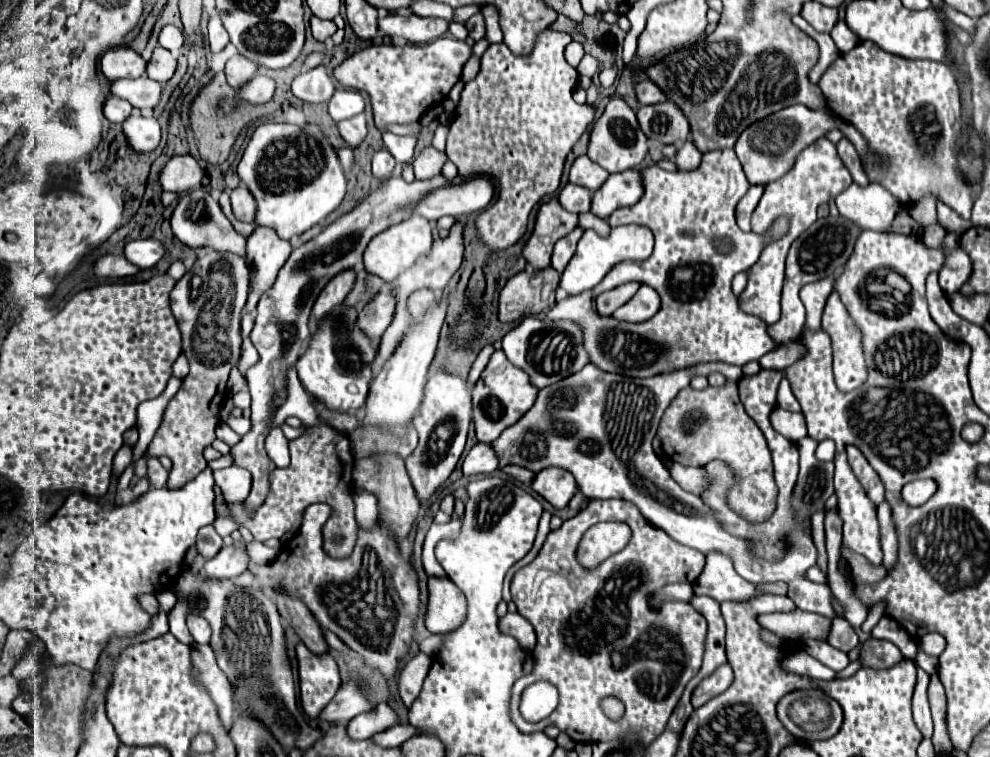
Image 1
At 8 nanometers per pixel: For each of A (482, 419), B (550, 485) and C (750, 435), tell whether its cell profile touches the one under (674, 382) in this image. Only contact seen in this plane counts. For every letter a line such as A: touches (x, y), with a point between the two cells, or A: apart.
A: touches (518, 420)
B: touches (565, 470)
C: touches (666, 408)

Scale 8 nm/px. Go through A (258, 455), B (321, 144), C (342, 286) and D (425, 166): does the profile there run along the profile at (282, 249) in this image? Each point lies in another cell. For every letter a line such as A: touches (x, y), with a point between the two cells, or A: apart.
A: touches (277, 275)
B: touches (277, 234)
C: apart
D: apart

